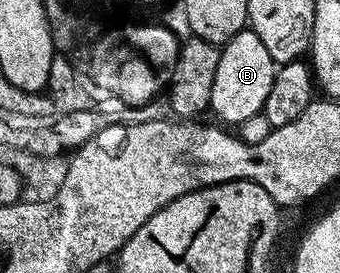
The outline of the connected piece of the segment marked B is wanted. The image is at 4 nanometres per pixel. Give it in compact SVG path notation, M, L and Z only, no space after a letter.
M251 29L239 31L233 39L220 47L220 60L218 61L218 73L214 73L214 89L210 93L212 102L211 114L216 114L221 124L233 125L242 124L247 118L254 117L255 114L263 112L266 105L266 97L270 97L270 85L274 85L278 64L270 57L270 49L262 45L262 37Z

